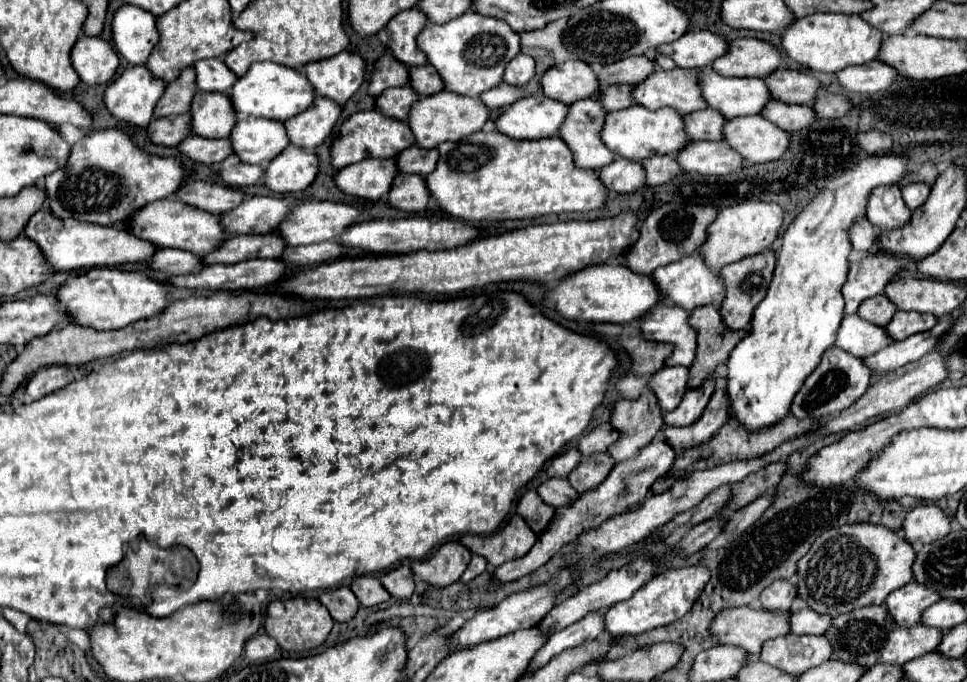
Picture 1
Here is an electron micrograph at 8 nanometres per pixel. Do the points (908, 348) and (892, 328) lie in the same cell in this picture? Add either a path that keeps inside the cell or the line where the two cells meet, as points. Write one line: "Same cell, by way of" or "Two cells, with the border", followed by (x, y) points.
Two cells, with the border (894, 342), (903, 341), (903, 339), (907, 339), (907, 337), (910, 337), (911, 335), (916, 335), (917, 333), (924, 333), (930, 331), (938, 323)

